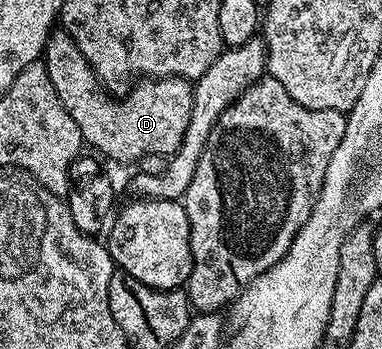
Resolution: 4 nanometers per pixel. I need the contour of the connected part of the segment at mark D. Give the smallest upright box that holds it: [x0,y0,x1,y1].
[42,26,193,164]

